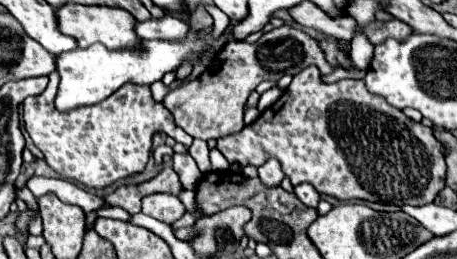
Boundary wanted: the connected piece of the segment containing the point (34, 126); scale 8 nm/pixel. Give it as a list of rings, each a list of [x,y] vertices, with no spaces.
[[[56,71],[48,77],[49,83],[42,95],[24,99],[22,115],[26,131],[30,133],[34,145],[44,153],[46,163],[66,179],[74,179],[92,189],[102,189],[118,179],[142,173],[148,163],[152,135],[156,131],[164,131],[184,147],[192,145],[192,137],[172,125],[172,117],[168,117],[164,105],[154,103],[150,87],[124,85],[100,103],[82,105],[72,111],[58,111],[54,100],[60,77]]]

